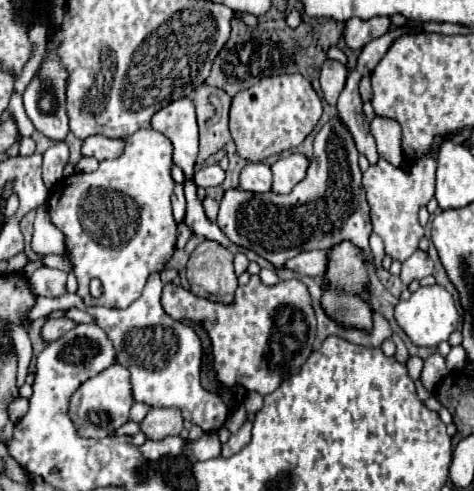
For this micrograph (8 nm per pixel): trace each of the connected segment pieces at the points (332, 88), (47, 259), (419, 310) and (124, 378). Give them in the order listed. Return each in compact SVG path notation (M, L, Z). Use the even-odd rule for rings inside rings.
M330 59L324 63L324 69L322 69L322 73L320 73L320 87L322 87L324 99L326 99L330 105L336 105L338 95L340 95L342 89L344 89L346 77L348 77L348 71L346 71L346 67L344 67L342 63L330 61Z
M47 255L42 259L43 265L50 268L66 269L67 273L72 271L72 263L68 261L66 256L61 255Z
M432 285L432 287L420 287L418 291L412 293L412 297L408 301L400 301L396 305L394 311L396 323L404 329L404 333L408 335L408 339L418 345L418 347L436 347L442 341L448 341L450 333L456 329L458 325L458 311L454 305L452 295L440 287L440 285Z
M110 365L108 369L104 369L102 373L98 373L96 377L90 377L88 381L84 381L74 395L70 397L70 407L68 407L68 415L76 427L76 433L80 437L94 437L94 439L102 439L114 433L114 429L118 429L120 425L124 425L128 421L128 411L132 407L132 387L130 387L130 373L128 369L124 369L122 365Z

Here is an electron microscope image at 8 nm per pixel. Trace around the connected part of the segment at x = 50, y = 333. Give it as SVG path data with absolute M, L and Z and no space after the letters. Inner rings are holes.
M66 317L62 319L48 319L44 325L42 325L42 339L46 343L50 341L56 341L58 337L62 337L64 333L68 333L76 323L74 321L68 321Z

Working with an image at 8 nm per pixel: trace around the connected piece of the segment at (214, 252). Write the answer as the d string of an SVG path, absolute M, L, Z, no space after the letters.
M210 239L202 241L186 265L190 291L200 297L208 297L210 301L232 301L238 287L232 259L234 255L220 243Z

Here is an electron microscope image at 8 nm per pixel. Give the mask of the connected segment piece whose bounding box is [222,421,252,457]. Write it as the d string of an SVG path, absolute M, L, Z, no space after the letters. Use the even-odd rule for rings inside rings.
M246 421L246 423L240 427L240 431L234 433L234 435L228 439L228 443L224 443L222 455L224 455L224 457L230 457L230 455L238 453L240 449L244 449L244 447L248 445L248 441L250 441L250 431L252 431L252 423Z

